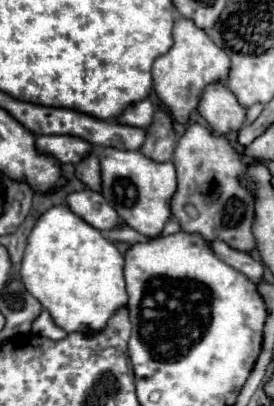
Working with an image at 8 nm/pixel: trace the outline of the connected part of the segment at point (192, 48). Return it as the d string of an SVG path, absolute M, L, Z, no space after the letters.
M178 18L174 24L174 46L166 54L158 56L152 66L154 92L168 108L174 122L188 124L190 114L196 112L196 102L200 102L200 90L212 82L228 80L228 70L228 54L224 54L224 50L220 50L204 30L196 28L192 20Z

